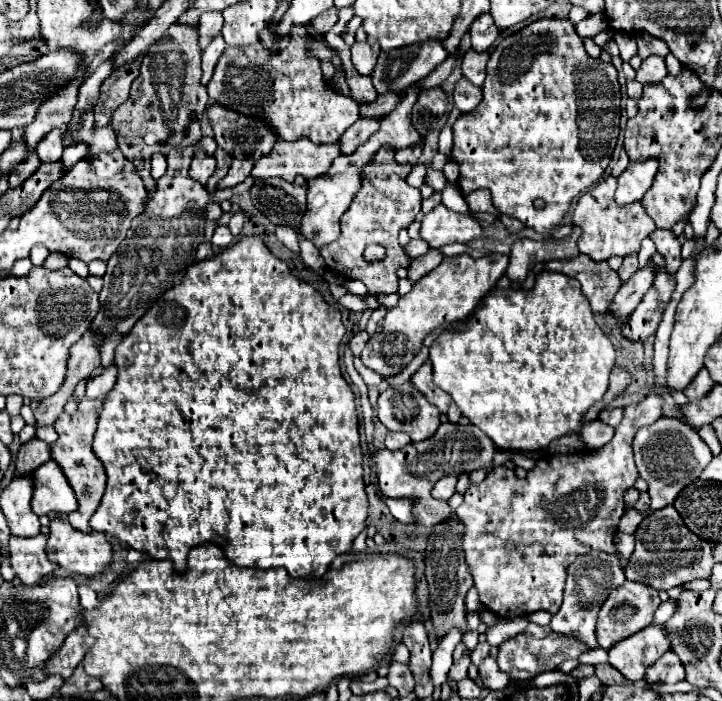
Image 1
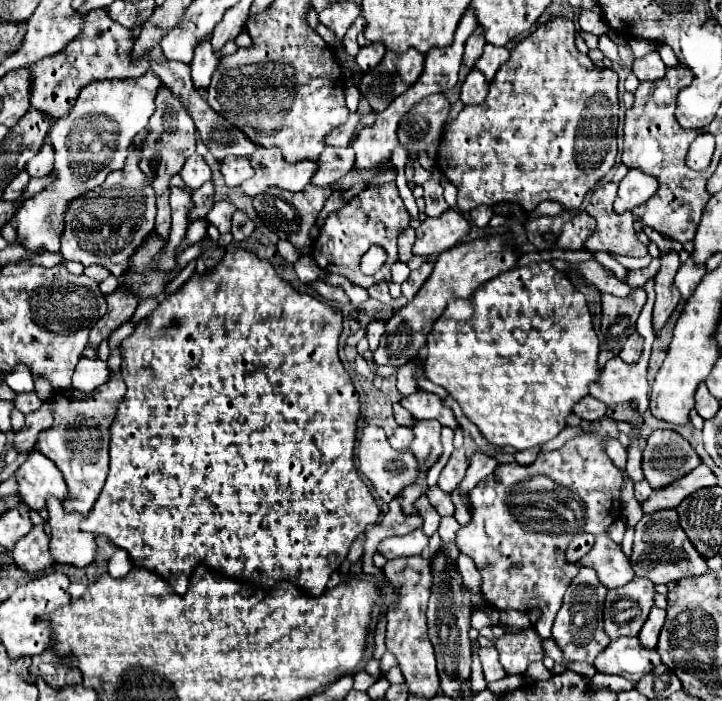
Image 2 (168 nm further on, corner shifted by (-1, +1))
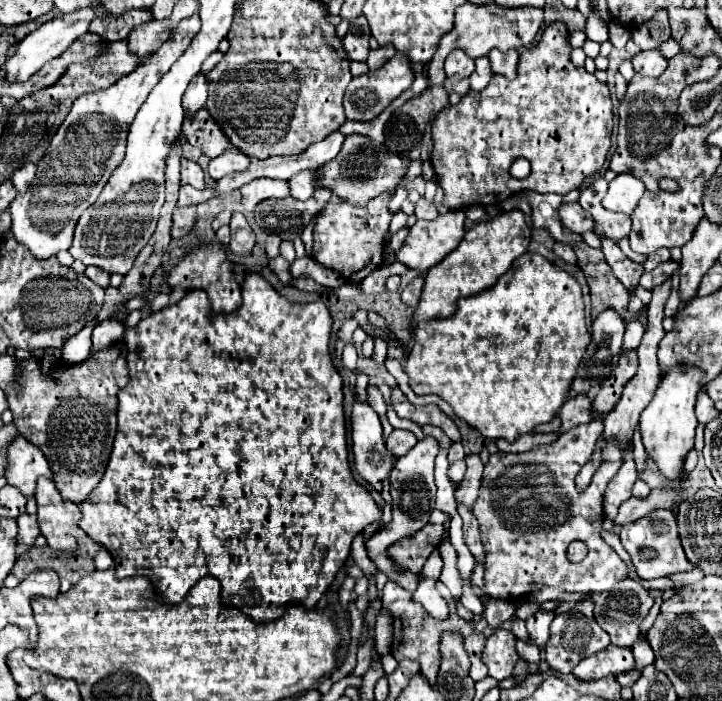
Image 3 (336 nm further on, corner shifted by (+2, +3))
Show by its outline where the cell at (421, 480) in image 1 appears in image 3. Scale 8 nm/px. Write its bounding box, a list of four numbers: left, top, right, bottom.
[352,401,394,491]

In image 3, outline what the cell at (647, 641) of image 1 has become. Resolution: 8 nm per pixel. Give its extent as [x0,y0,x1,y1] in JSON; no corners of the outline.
[574,645,634,681]

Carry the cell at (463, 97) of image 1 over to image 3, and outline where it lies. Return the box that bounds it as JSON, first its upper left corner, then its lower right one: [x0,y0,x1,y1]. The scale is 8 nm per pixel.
[470,57,492,93]

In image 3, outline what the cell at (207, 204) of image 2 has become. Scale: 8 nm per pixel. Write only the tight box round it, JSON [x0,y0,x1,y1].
[172,207,196,239]

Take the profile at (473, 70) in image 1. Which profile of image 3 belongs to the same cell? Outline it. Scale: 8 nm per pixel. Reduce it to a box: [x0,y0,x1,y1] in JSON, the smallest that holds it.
[490,49,518,77]

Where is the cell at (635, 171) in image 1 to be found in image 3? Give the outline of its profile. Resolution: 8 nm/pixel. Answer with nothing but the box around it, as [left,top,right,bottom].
[602,173,644,213]

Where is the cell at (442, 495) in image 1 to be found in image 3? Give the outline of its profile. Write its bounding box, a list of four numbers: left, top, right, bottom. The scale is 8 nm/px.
[448,461,466,483]

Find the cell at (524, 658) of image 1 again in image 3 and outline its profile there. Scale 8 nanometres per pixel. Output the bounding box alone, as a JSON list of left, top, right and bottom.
[482,629,518,681]

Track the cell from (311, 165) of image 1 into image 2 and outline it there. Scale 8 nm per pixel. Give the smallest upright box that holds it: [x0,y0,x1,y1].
[241,147,317,197]

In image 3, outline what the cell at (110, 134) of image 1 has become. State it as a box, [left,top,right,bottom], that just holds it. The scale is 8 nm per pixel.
[10,15,198,259]

